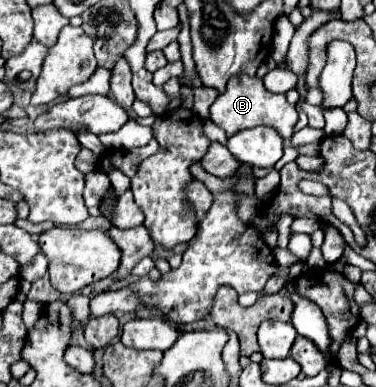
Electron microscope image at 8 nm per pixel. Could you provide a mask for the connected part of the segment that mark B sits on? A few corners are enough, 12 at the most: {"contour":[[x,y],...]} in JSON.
{"contour":[[236,75],[210,107],[234,135],[258,125],[292,139],[298,111],[260,77]]}

